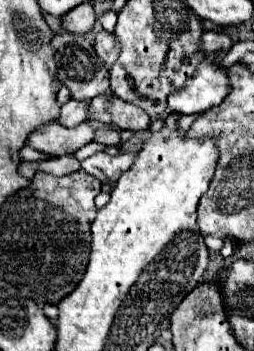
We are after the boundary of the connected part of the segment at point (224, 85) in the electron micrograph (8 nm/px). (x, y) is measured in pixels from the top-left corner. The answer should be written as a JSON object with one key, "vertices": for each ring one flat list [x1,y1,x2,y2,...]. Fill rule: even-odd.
{"vertices":[[202,61,194,75,184,83,184,87,168,97,168,107,180,115,196,115,204,113,222,103,228,95,230,87,226,81,226,69]]}

